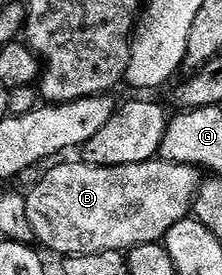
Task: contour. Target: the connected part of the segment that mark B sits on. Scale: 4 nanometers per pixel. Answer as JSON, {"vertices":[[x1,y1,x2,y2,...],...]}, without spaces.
{"vertices":[[155,157,140,165,123,167,97,167,81,161,57,163,28,191,26,209,35,240,39,244,42,242,48,250,55,251,58,257,105,251,126,253,132,247,165,240,168,229,172,229,176,221,191,214,194,193,204,178,203,172,197,167,189,167,183,163,166,163,161,157]]}

